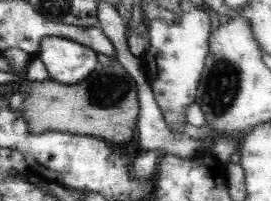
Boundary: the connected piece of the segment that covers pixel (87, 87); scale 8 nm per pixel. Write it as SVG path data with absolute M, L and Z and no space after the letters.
M116 62L112 65L102 66L96 64L94 70L84 76L76 84L60 84L50 78L44 82L28 82L28 86L18 86L18 93L22 93L22 106L20 113L26 119L28 132L43 133L56 131L59 133L70 133L98 137L103 141L114 144L125 143L132 134L136 132L136 120L138 118L139 102L136 92L136 82L126 74L126 71Z

